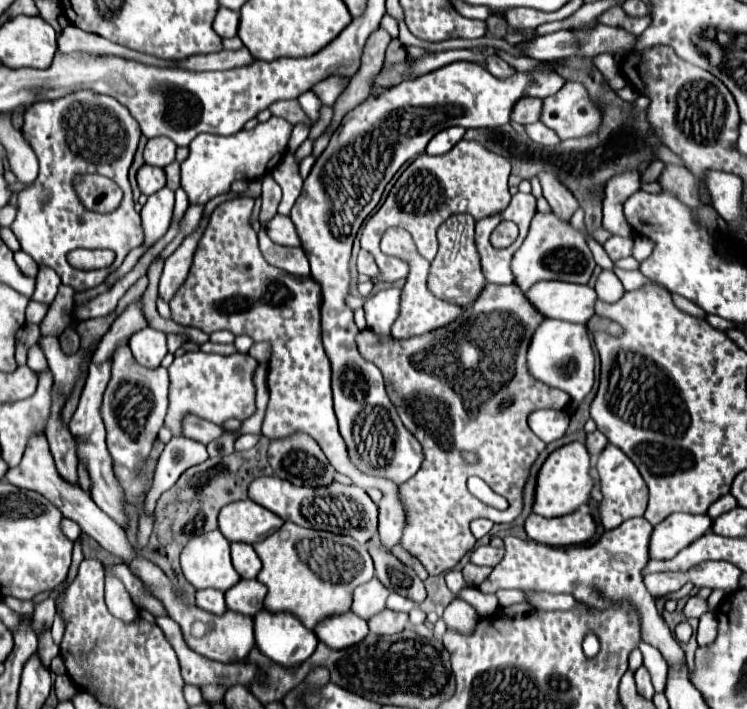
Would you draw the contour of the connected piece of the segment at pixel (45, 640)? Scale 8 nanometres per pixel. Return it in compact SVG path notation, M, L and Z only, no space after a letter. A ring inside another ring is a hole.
M48 628L48 630L44 630L44 632L40 634L38 654L40 654L40 658L42 658L42 664L44 664L44 666L50 666L50 660L58 654L58 644L52 640L52 632L50 632L50 628Z

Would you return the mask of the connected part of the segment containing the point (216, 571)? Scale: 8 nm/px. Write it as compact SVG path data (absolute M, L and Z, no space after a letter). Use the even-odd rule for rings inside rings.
M220 530L194 536L184 546L180 564L186 580L196 590L214 588L226 592L240 580L232 566L230 544Z

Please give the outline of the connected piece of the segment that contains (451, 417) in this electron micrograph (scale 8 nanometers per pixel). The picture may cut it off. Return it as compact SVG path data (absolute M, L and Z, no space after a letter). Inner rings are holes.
M486 284L478 300L470 308L466 308L458 320L436 332L410 340L390 338L390 342L382 342L370 330L362 330L358 334L358 348L362 356L382 370L390 400L396 404L404 426L414 434L424 450L422 468L412 480L400 486L400 498L406 506L402 546L424 564L430 576L452 570L471 551L477 541L470 531L470 522L474 518L490 518L496 524L504 524L514 522L522 514L522 490L530 476L532 464L546 447L530 430L528 414L540 408L564 410L572 402L566 392L546 386L544 382L538 382L528 374L526 350L530 346L534 330L542 320L546 320L546 316L530 304L530 300L522 290L518 290L518 286ZM462 450L476 452L480 456L478 464L466 464L460 456ZM472 474L480 476L496 494L504 496L510 506L506 510L496 510L474 498L466 488L466 480Z

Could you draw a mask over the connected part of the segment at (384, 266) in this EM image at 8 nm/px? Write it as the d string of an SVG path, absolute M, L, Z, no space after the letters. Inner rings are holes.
M460 140L450 152L442 156L420 154L402 172L380 210L364 224L364 232L360 238L362 250L368 250L380 268L380 276L374 278L374 282L394 282L406 278L406 274L410 272L410 266L406 266L406 262L402 260L382 260L388 256L380 252L380 238L388 228L404 228L412 236L418 254L432 262L438 252L436 230L446 218L458 212L466 212L474 220L482 220L506 210L510 202L508 176L510 162L506 162L506 158L498 154L492 154L492 150L486 150L486 146L474 140Z

